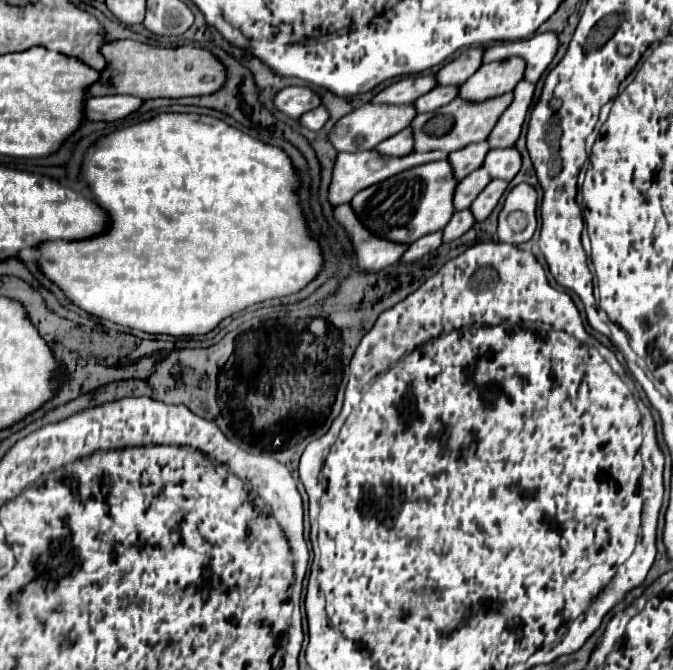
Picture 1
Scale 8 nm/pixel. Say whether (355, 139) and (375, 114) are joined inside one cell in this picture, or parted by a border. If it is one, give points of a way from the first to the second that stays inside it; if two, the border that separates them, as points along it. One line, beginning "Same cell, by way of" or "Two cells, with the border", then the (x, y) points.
Same cell, by way of (360, 125)

